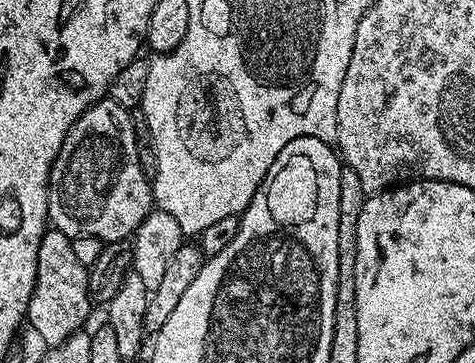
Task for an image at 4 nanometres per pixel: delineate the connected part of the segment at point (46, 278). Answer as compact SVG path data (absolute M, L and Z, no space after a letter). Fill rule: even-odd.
M47 230L39 242L39 258L37 259L37 281L31 294L27 313L28 327L37 331L42 345L52 346L71 338L71 334L82 331L86 327L85 319L89 316L91 301L89 298L88 267L79 262L73 249L70 236L56 230Z

